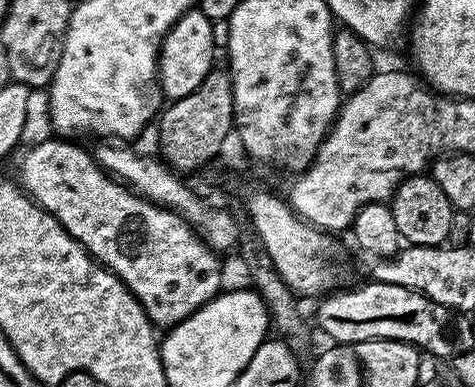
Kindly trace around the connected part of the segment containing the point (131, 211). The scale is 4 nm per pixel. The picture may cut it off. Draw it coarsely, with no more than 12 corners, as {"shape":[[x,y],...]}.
{"shape":[[65,137],[21,190],[174,327],[219,294],[218,252]]}

